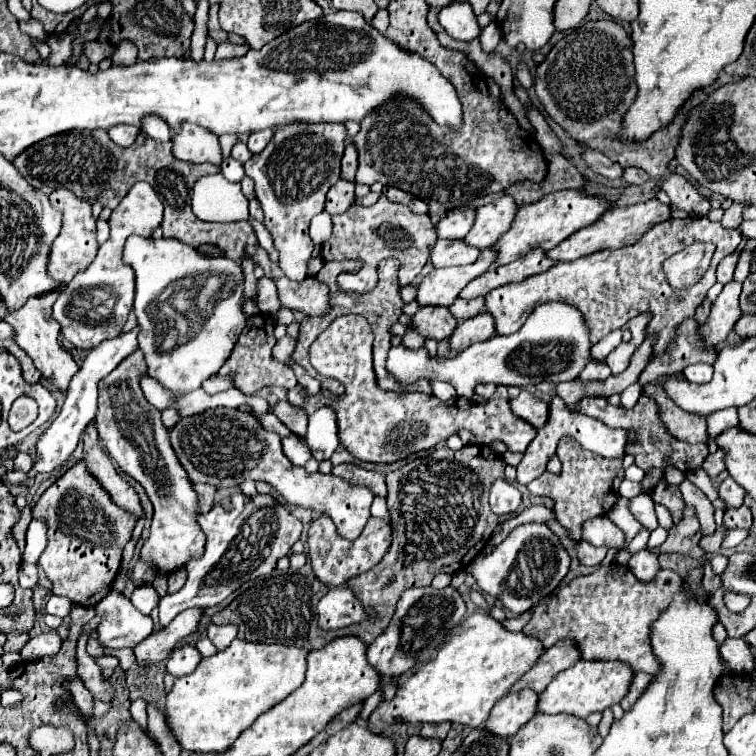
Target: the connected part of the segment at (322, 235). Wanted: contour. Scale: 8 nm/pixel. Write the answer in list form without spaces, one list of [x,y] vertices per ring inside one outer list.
[[[326,211],[318,213],[314,219],[312,219],[312,225],[310,225],[310,237],[314,243],[324,243],[328,237],[330,237],[330,231],[332,231],[332,221],[330,221],[330,215]]]

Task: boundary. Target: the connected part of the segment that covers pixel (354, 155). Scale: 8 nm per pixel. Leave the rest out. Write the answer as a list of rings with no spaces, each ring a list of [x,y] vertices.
[[[348,143],[346,151],[344,151],[344,159],[342,159],[342,179],[354,181],[356,169],[358,169],[358,151],[356,151],[354,143]]]

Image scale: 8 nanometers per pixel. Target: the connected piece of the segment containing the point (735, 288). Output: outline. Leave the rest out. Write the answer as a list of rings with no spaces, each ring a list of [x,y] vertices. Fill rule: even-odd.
[[[732,281],[724,285],[718,299],[712,303],[712,311],[708,321],[700,327],[706,347],[718,347],[726,341],[728,333],[734,329],[734,323],[740,319],[740,307],[738,297],[742,291],[742,283]]]

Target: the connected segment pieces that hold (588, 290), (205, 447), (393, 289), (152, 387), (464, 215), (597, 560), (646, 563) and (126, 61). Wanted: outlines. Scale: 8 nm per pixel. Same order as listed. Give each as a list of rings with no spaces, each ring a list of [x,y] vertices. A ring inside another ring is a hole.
[[[688,217],[688,219],[668,219],[656,227],[652,227],[638,243],[624,249],[604,249],[596,251],[588,257],[580,257],[568,263],[556,263],[556,267],[546,273],[538,273],[534,277],[526,277],[520,283],[502,285],[490,295],[486,295],[484,311],[492,313],[496,321],[496,333],[510,335],[516,333],[528,315],[546,301],[562,301],[576,307],[588,325],[590,343],[598,343],[602,337],[612,333],[614,329],[622,329],[632,317],[640,313],[650,313],[652,319],[646,327],[646,337],[654,337],[654,355],[664,355],[672,341],[676,339],[676,331],[684,319],[690,319],[698,305],[706,299],[706,291],[716,283],[716,265],[726,255],[734,253],[740,245],[742,235],[738,229],[726,229],[722,223],[714,223],[708,217]],[[694,241],[712,241],[716,245],[712,267],[706,271],[704,279],[690,289],[672,289],[666,283],[662,273],[662,263],[666,257],[684,249]]]
[[[228,407],[208,409],[200,415],[180,417],[180,421],[168,431],[168,435],[172,449],[192,483],[238,487],[248,479],[264,481],[274,487],[290,505],[308,507],[330,515],[344,539],[356,539],[370,517],[374,493],[368,487],[348,485],[342,483],[342,479],[324,473],[306,473],[304,467],[292,465],[282,453],[280,437],[262,429],[258,417],[252,411]]]
[[[386,259],[381,261],[378,265],[378,287],[372,291],[372,293],[366,293],[366,295],[352,295],[352,293],[344,293],[338,289],[336,285],[336,275],[344,271],[344,267],[348,267],[348,263],[325,263],[324,269],[318,273],[318,279],[328,285],[330,289],[330,305],[338,303],[338,307],[346,307],[346,313],[360,313],[360,315],[368,315],[368,321],[370,321],[370,327],[376,335],[373,343],[373,367],[374,373],[376,373],[376,379],[378,379],[378,385],[382,389],[388,389],[388,391],[395,392],[424,392],[426,393],[426,385],[430,384],[429,381],[422,381],[422,383],[413,383],[406,387],[402,387],[399,383],[394,383],[394,379],[390,379],[390,373],[386,371],[384,367],[384,361],[386,361],[386,351],[388,351],[388,343],[390,343],[390,327],[398,321],[400,313],[402,313],[402,307],[406,305],[400,297],[400,283],[398,283],[398,269],[400,269],[400,261],[398,259]]]
[[[148,375],[140,377],[140,387],[144,391],[146,401],[150,405],[154,405],[156,409],[162,409],[162,407],[166,407],[166,403],[170,403],[166,399],[166,391],[162,391],[162,387],[158,387],[158,383],[154,383],[154,379],[150,379]]]
[[[464,209],[464,211],[450,213],[438,223],[438,227],[436,227],[438,237],[442,237],[442,239],[464,239],[466,233],[470,231],[470,227],[474,225],[474,219],[476,219],[476,209]]]
[[[584,539],[575,544],[575,550],[580,562],[587,566],[600,565],[606,557],[606,547],[595,547],[586,543]]]
[[[642,549],[640,553],[636,553],[636,555],[630,559],[628,567],[630,567],[630,571],[636,575],[638,581],[650,583],[650,581],[654,581],[656,573],[660,571],[658,555],[654,555],[650,549]]]
[[[120,41],[120,45],[114,45],[114,53],[112,53],[112,61],[116,65],[130,65],[136,63],[138,59],[138,47],[132,45],[132,41]]]

